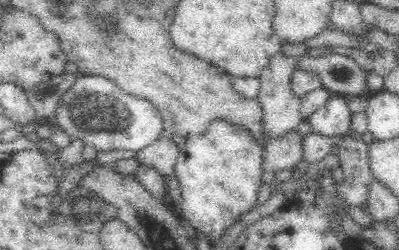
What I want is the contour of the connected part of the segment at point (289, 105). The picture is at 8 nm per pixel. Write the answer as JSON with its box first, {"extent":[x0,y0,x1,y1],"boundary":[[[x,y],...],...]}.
{"extent":[256,54,304,139],"boundary":[[[276,54],[271,62],[262,70],[260,80],[260,91],[256,97],[256,102],[262,108],[262,126],[264,135],[268,139],[277,138],[295,127],[304,119],[300,111],[299,99],[290,92],[290,77],[296,70],[296,58]]]}

